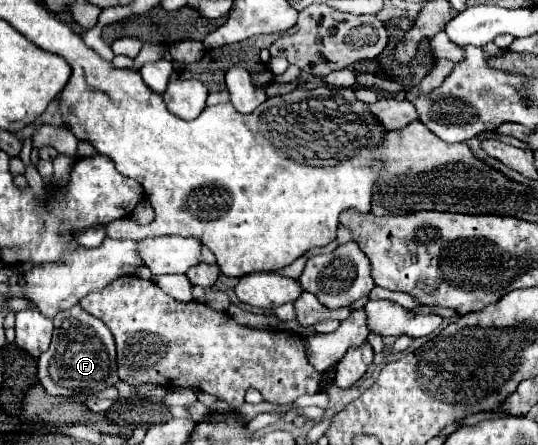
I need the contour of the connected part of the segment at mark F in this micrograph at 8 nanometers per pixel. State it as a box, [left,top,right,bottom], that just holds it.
[38,305,118,395]

